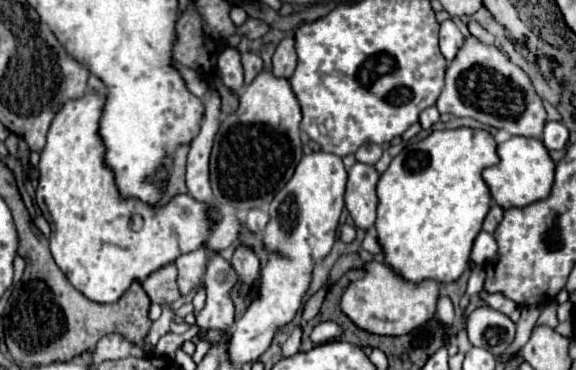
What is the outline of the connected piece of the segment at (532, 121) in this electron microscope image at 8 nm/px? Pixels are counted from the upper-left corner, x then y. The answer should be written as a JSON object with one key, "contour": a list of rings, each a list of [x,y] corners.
{"contour":[[[472,34],[464,38],[464,44],[448,66],[446,86],[436,108],[440,114],[472,118],[486,126],[526,138],[542,138],[542,128],[546,124],[546,110],[526,72],[512,64],[500,48],[484,44]]]}

